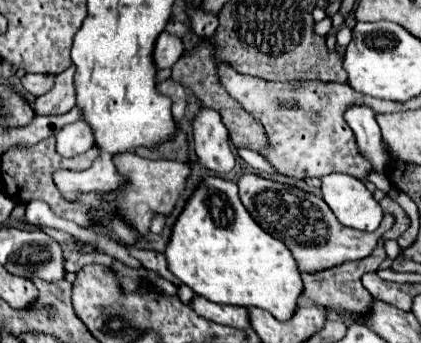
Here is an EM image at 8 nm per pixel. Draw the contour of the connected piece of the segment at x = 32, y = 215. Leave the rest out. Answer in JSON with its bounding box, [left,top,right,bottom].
[27,201,77,235]

